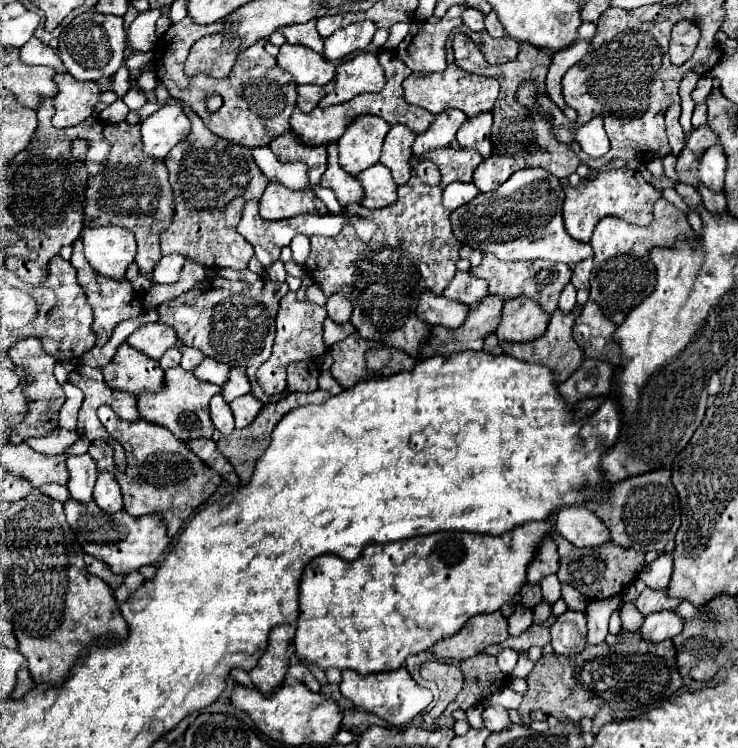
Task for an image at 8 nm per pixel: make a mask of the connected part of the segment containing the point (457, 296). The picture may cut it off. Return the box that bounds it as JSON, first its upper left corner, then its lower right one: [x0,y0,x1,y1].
[443,270,487,306]

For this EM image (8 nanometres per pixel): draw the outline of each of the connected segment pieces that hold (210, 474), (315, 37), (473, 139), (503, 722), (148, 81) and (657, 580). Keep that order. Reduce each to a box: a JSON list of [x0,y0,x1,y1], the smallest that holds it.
[[89,406,221,538],[279,20,323,52],[457,112,493,158],[482,706,511,732],[137,69,158,103],[641,554,673,590]]

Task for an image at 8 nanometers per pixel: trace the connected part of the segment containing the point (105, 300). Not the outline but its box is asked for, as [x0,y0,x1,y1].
[71,238,143,346]

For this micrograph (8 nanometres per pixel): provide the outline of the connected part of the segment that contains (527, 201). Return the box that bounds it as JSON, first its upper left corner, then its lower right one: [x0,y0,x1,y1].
[451,168,593,264]

